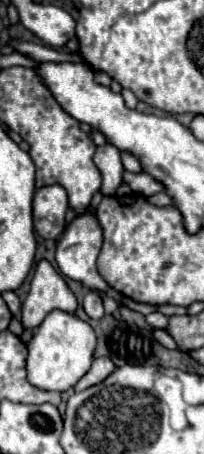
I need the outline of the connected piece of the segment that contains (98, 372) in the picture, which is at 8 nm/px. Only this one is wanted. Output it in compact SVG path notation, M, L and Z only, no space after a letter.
M98 357L98 359L94 359L90 371L76 383L74 389L76 389L76 391L84 391L84 389L88 389L88 387L92 387L92 385L104 381L114 369L116 369L116 367L114 367L114 363L112 363L108 357Z

